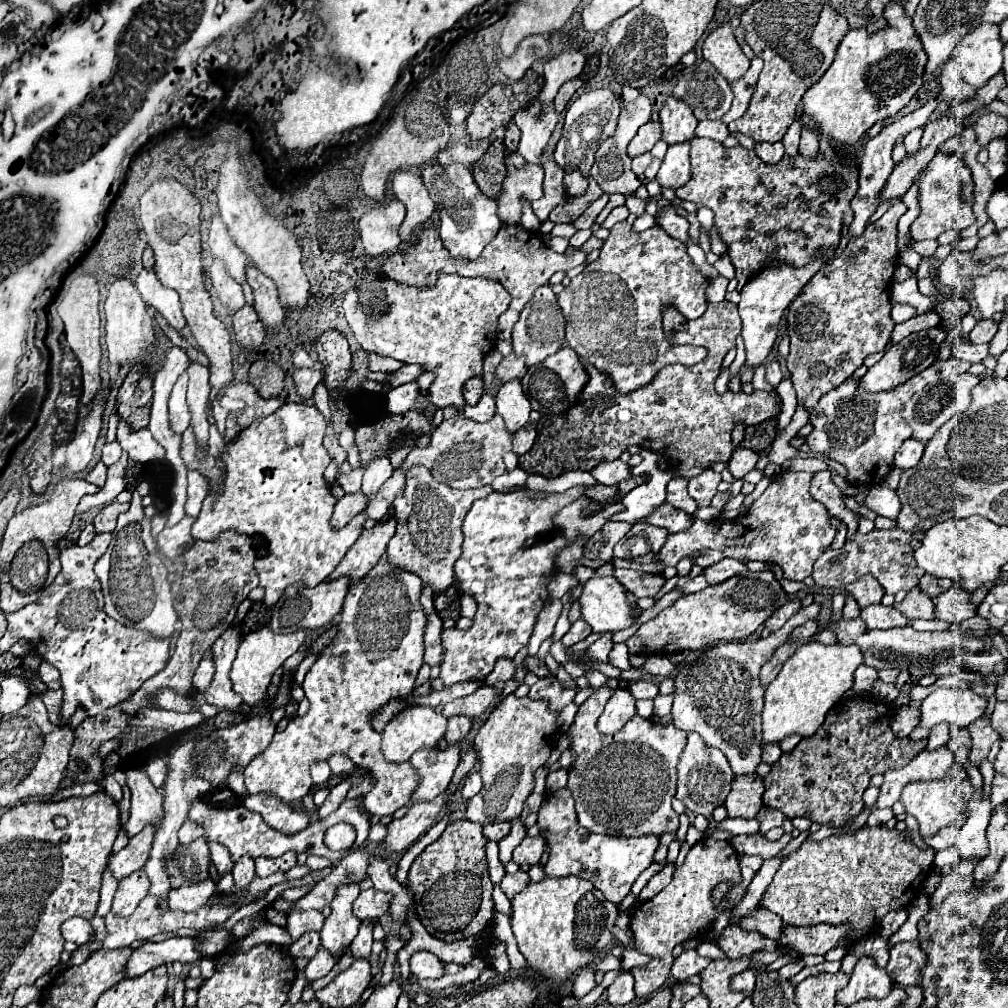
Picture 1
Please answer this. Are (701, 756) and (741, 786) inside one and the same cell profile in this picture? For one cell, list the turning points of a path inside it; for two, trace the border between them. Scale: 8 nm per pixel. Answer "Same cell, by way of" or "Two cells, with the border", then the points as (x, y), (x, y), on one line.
Two cells, with the border (725, 806), (725, 800), (728, 798), (729, 792), (731, 791), (732, 781), (735, 779), (735, 777)

